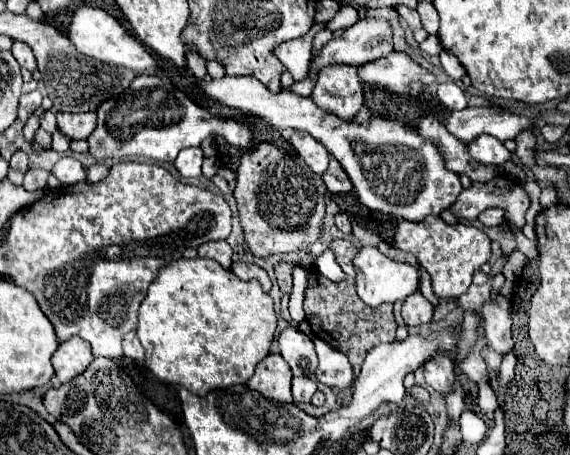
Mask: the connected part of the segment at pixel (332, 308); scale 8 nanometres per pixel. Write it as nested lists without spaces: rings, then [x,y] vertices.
[[[333,240],[329,244],[329,248],[335,252],[337,264],[341,266],[341,270],[345,272],[345,280],[341,284],[331,282],[329,278],[325,278],[323,274],[319,274],[319,270],[315,268],[315,256],[313,254],[305,254],[301,258],[301,262],[297,266],[301,266],[303,270],[307,270],[309,280],[307,280],[307,290],[305,290],[305,318],[313,330],[313,334],[325,342],[329,342],[333,348],[341,350],[349,362],[353,364],[355,374],[359,374],[363,358],[367,354],[367,350],[379,342],[395,342],[395,330],[397,330],[397,322],[393,318],[393,304],[383,304],[377,308],[369,308],[365,306],[365,302],[361,302],[361,298],[357,298],[355,294],[355,270],[353,270],[353,256],[357,254],[357,246],[349,240]]]

